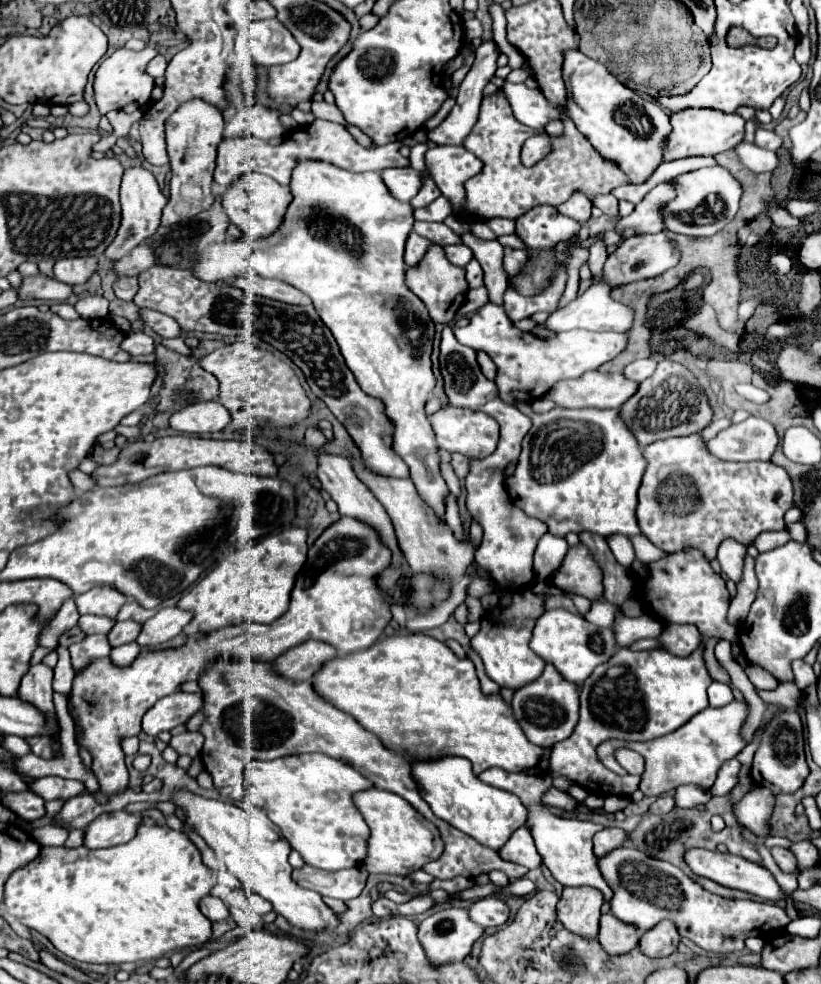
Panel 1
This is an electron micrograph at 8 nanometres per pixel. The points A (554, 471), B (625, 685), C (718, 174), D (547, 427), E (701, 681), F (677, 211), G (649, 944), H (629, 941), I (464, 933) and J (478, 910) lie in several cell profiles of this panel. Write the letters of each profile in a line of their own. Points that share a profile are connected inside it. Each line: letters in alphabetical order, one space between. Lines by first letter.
A D
B E
C F
G
H
I
J

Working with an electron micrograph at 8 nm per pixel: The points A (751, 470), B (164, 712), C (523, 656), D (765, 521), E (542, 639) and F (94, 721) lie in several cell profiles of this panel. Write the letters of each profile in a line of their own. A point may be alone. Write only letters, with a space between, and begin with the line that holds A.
A D
B
C
E
F

